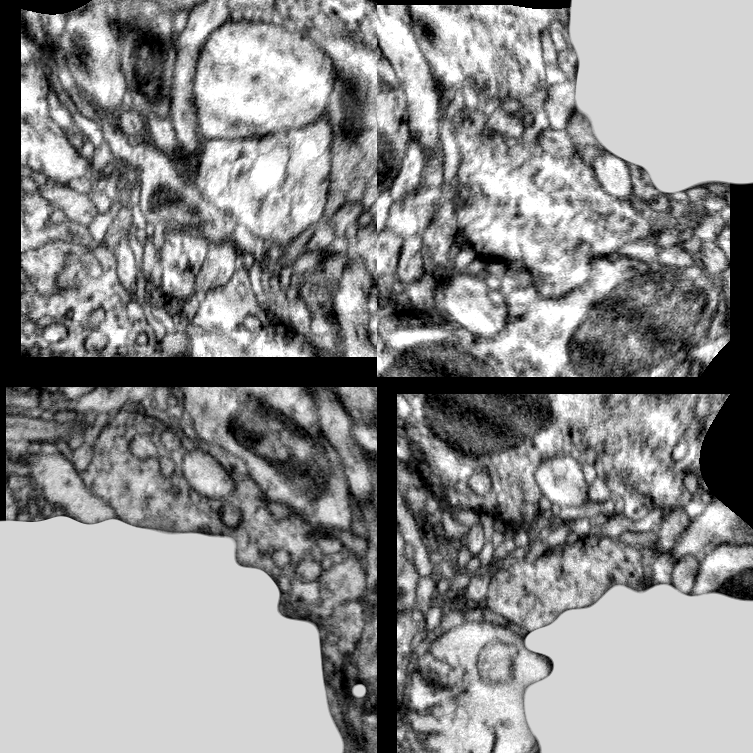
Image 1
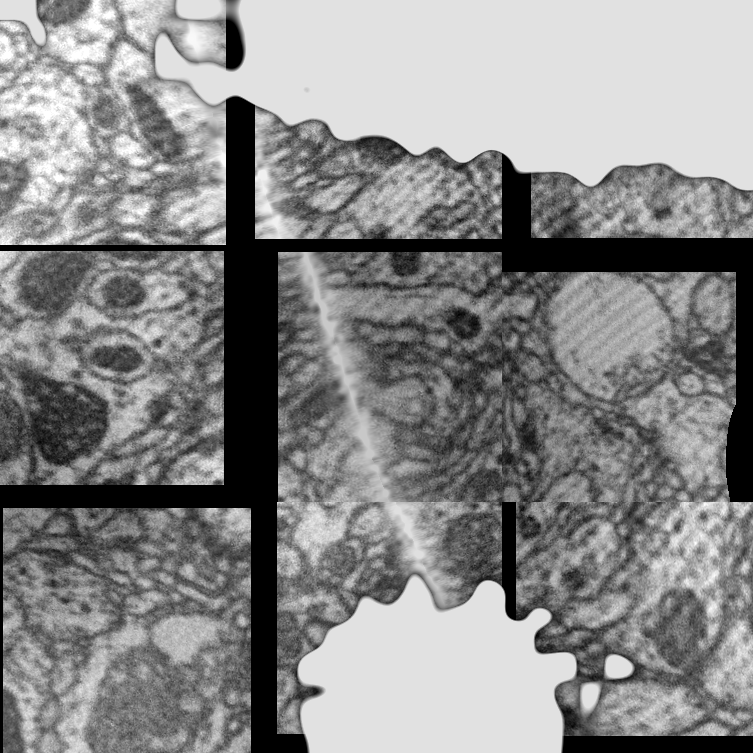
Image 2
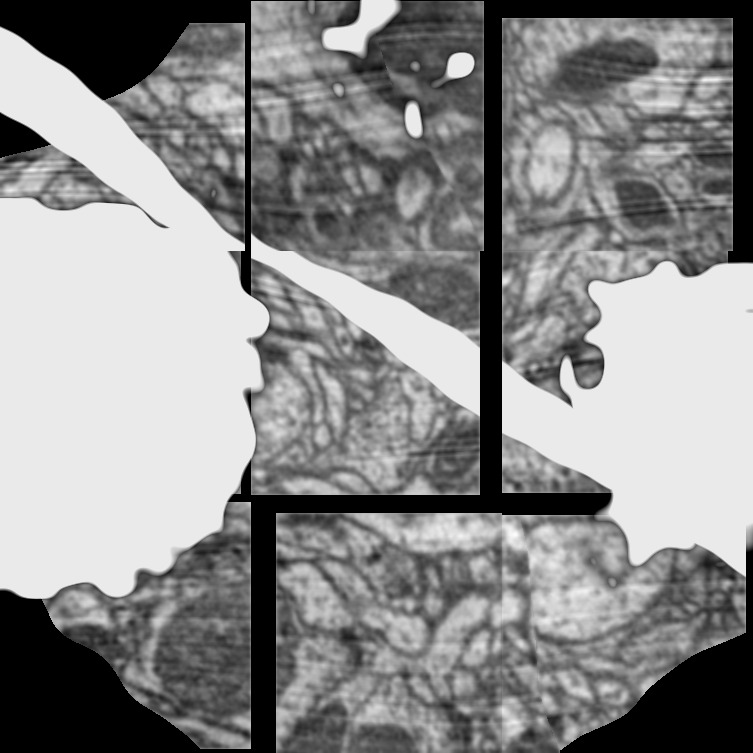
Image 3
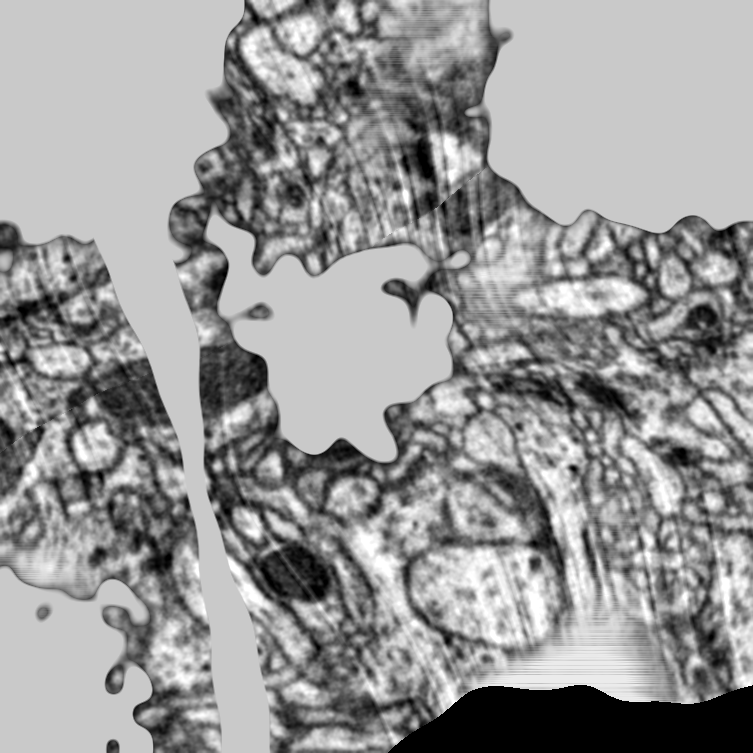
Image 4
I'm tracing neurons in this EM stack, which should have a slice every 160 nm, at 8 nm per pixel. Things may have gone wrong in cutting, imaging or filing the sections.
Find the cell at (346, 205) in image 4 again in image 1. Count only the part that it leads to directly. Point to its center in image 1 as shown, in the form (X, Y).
(346, 581)

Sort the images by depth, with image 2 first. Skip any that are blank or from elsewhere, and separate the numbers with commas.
2, 1, 4, 3

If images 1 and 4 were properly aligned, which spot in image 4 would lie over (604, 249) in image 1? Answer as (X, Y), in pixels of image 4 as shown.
(9, 530)

